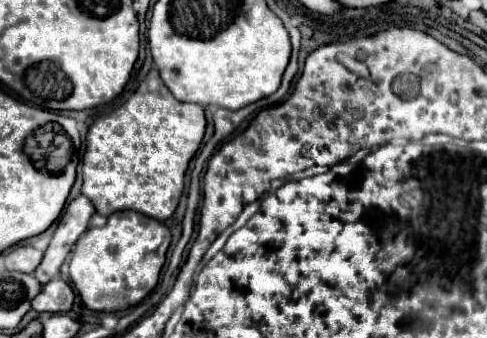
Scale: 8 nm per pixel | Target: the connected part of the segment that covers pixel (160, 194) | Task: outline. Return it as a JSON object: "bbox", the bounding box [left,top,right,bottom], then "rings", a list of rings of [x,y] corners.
{"bbox":[81,68,203,222],"rings":[[[153,68],[119,110],[99,118],[89,128],[81,192],[101,216],[127,208],[163,222],[173,216],[179,204],[189,160],[199,150],[203,136],[203,108],[175,100]]]}

